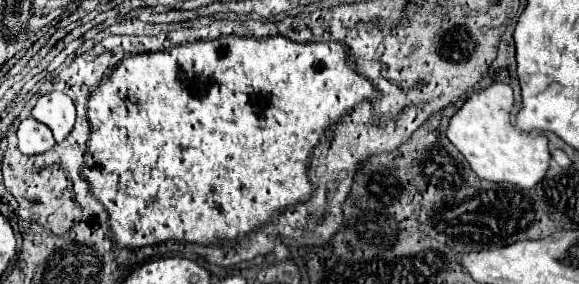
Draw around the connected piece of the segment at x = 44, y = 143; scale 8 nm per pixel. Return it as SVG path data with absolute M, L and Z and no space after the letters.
M27 117L19 123L17 137L19 137L19 151L23 155L39 155L49 151L55 145L49 127L35 121L33 117Z

